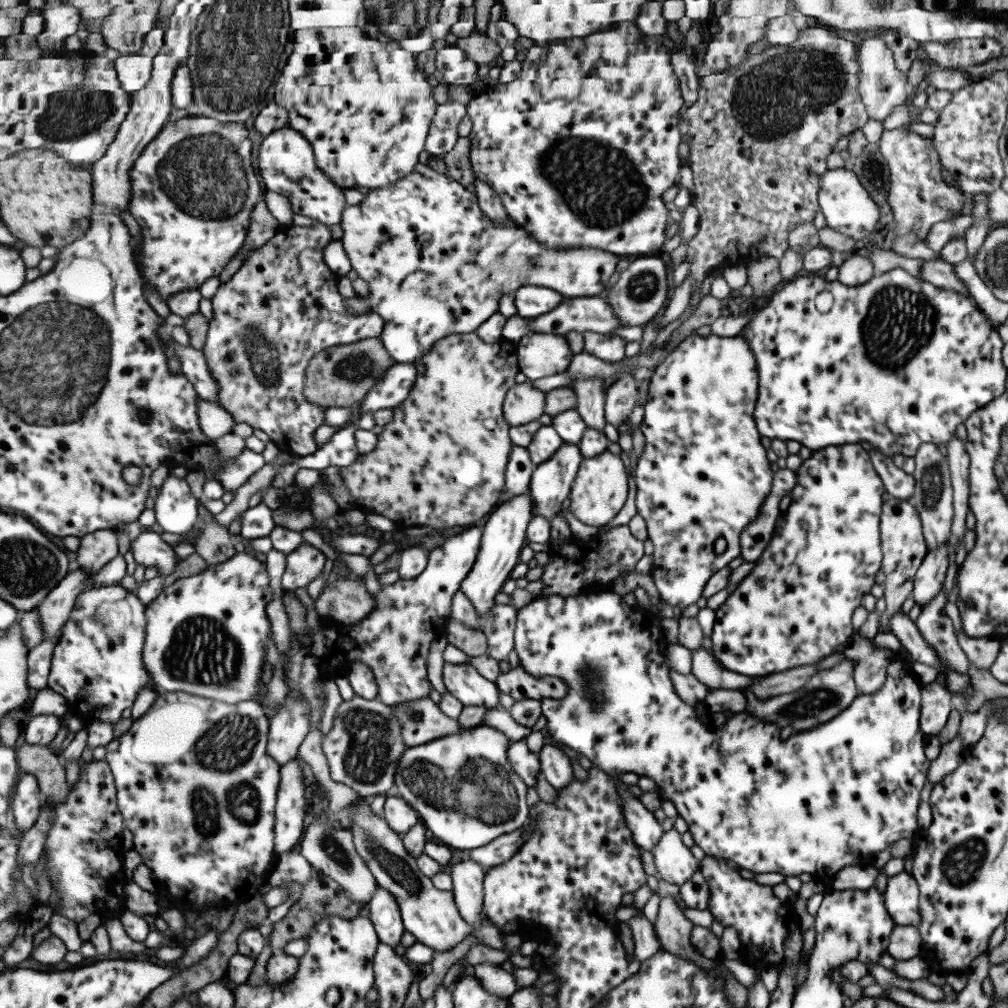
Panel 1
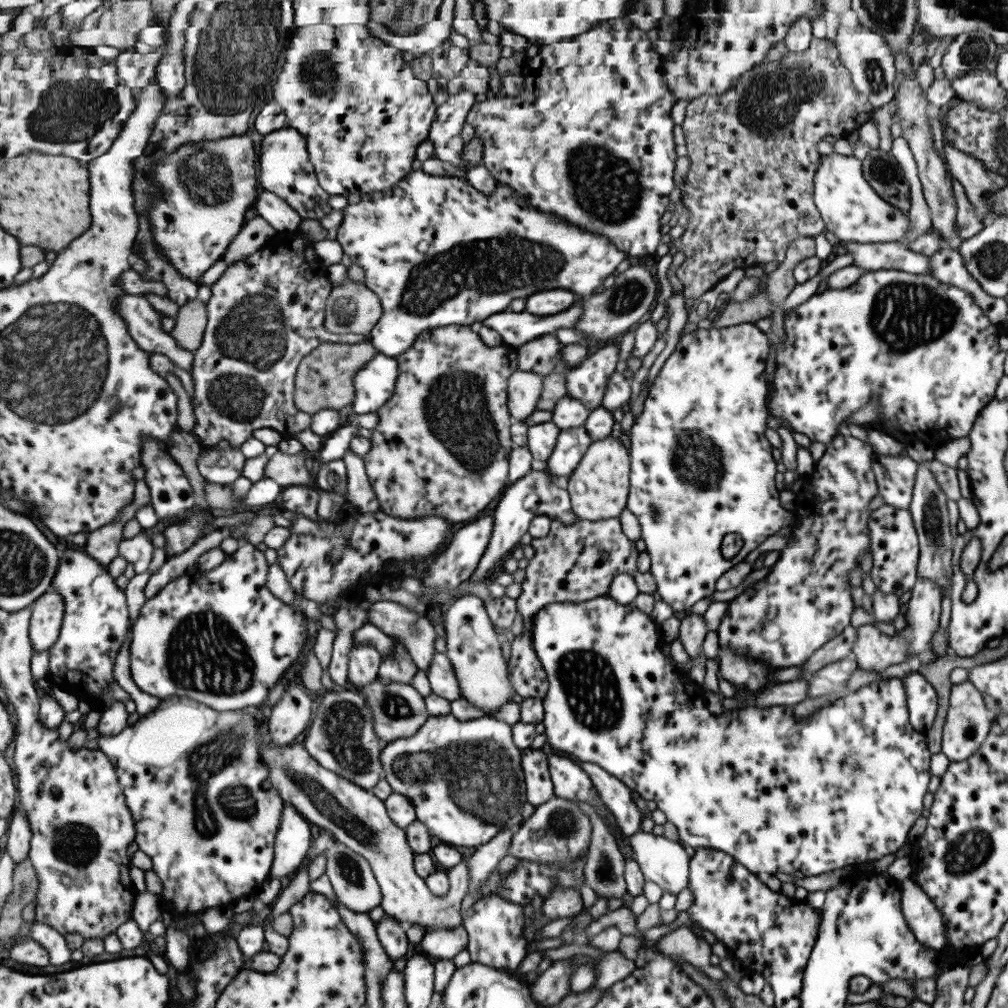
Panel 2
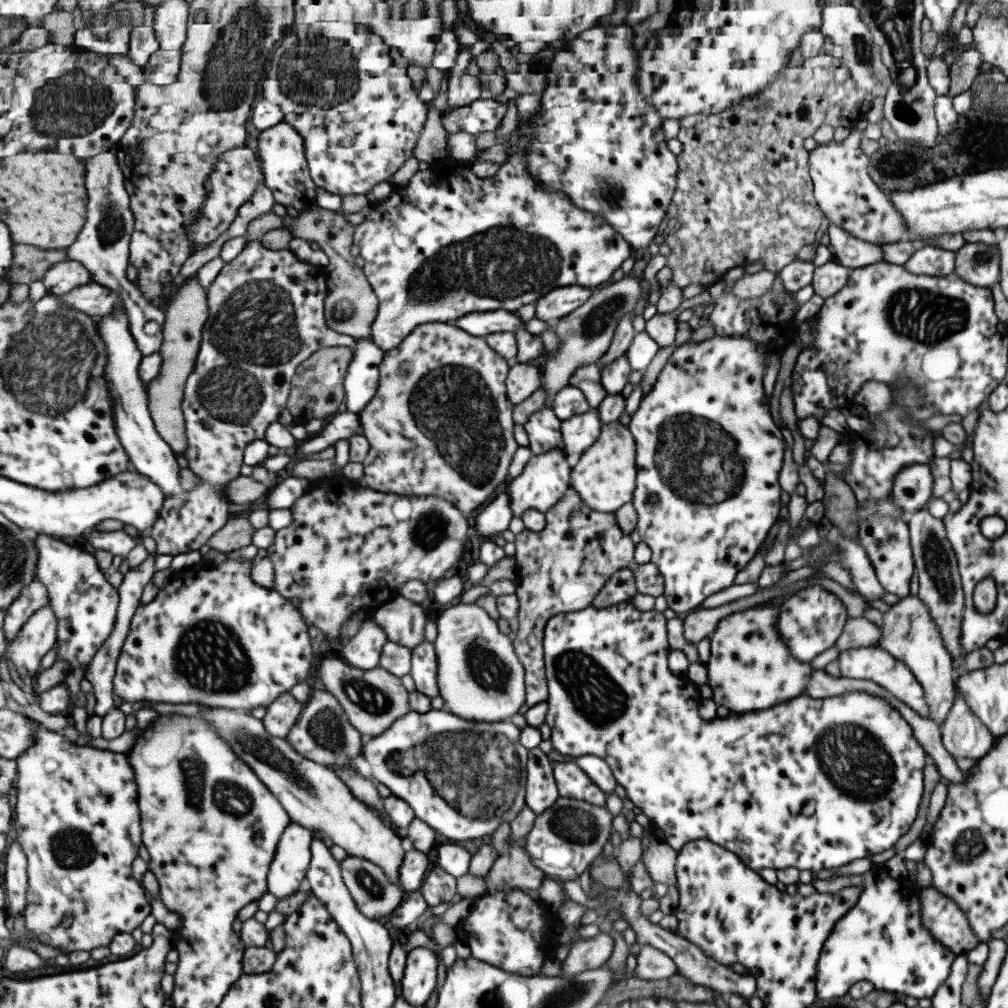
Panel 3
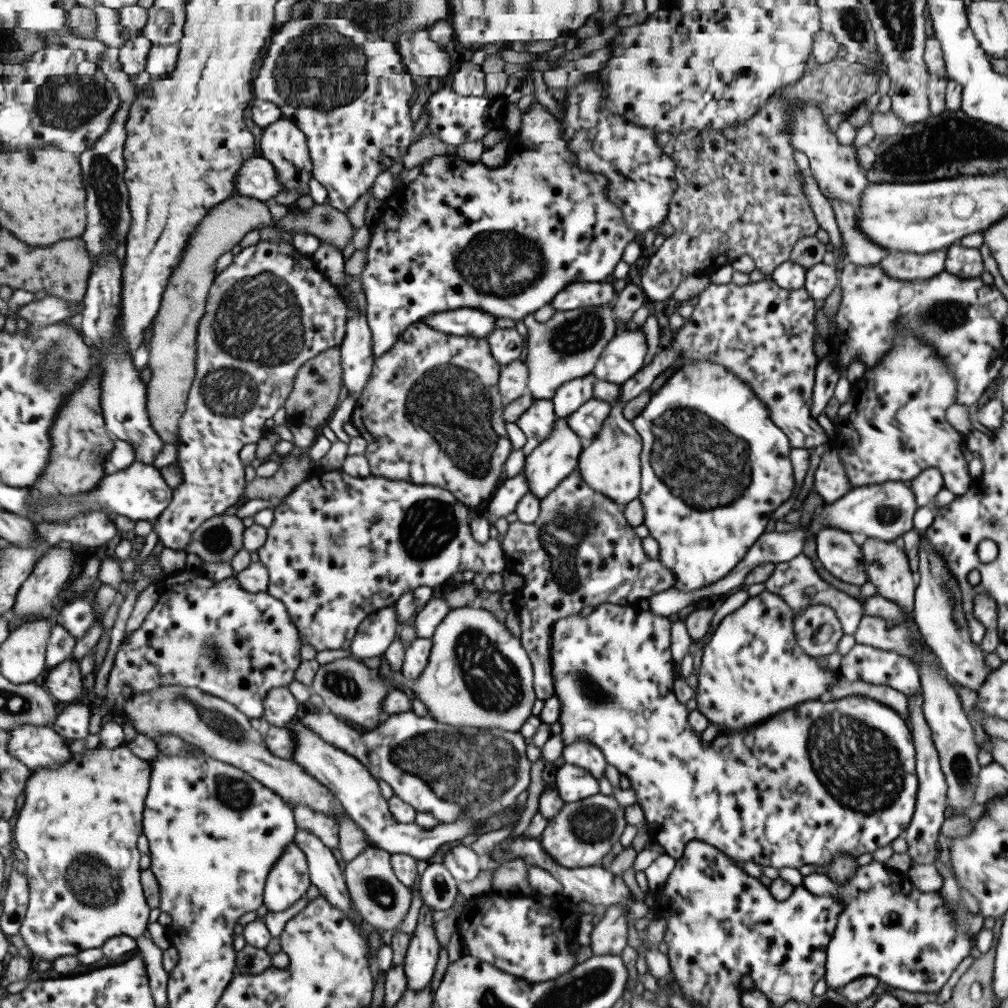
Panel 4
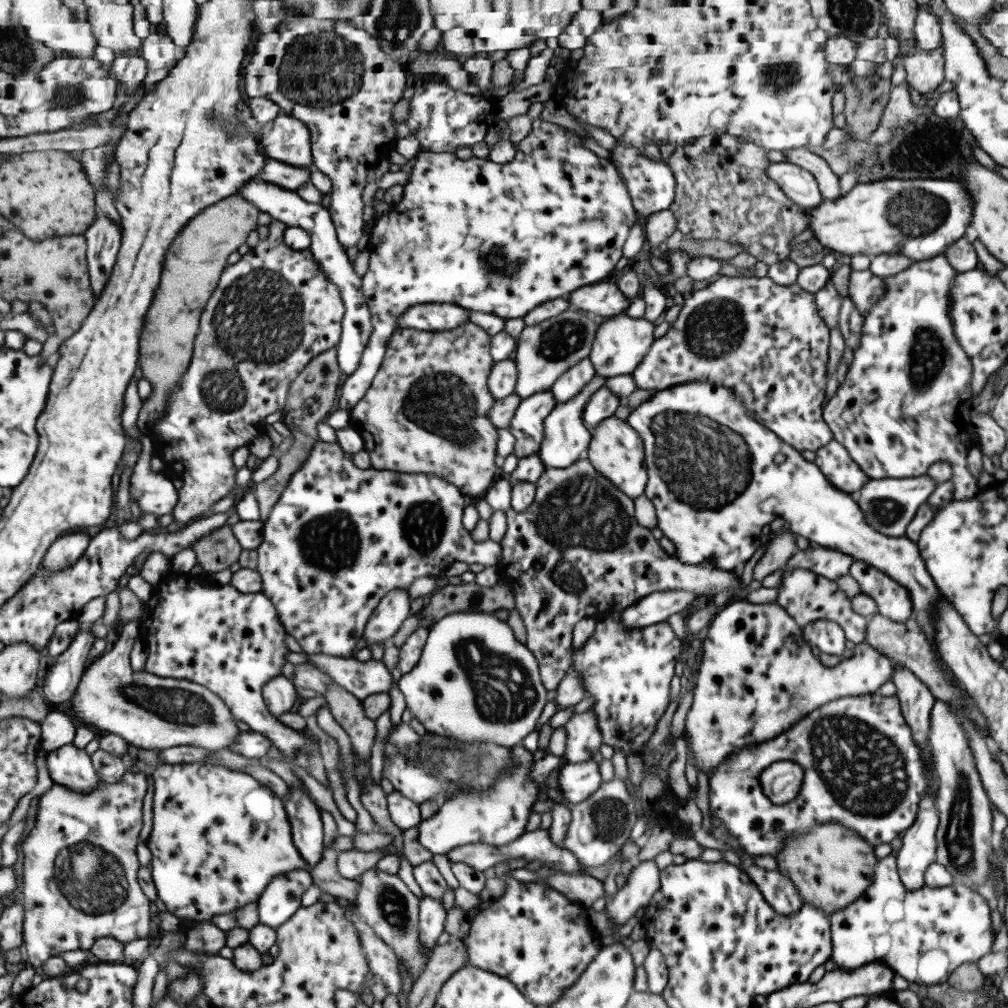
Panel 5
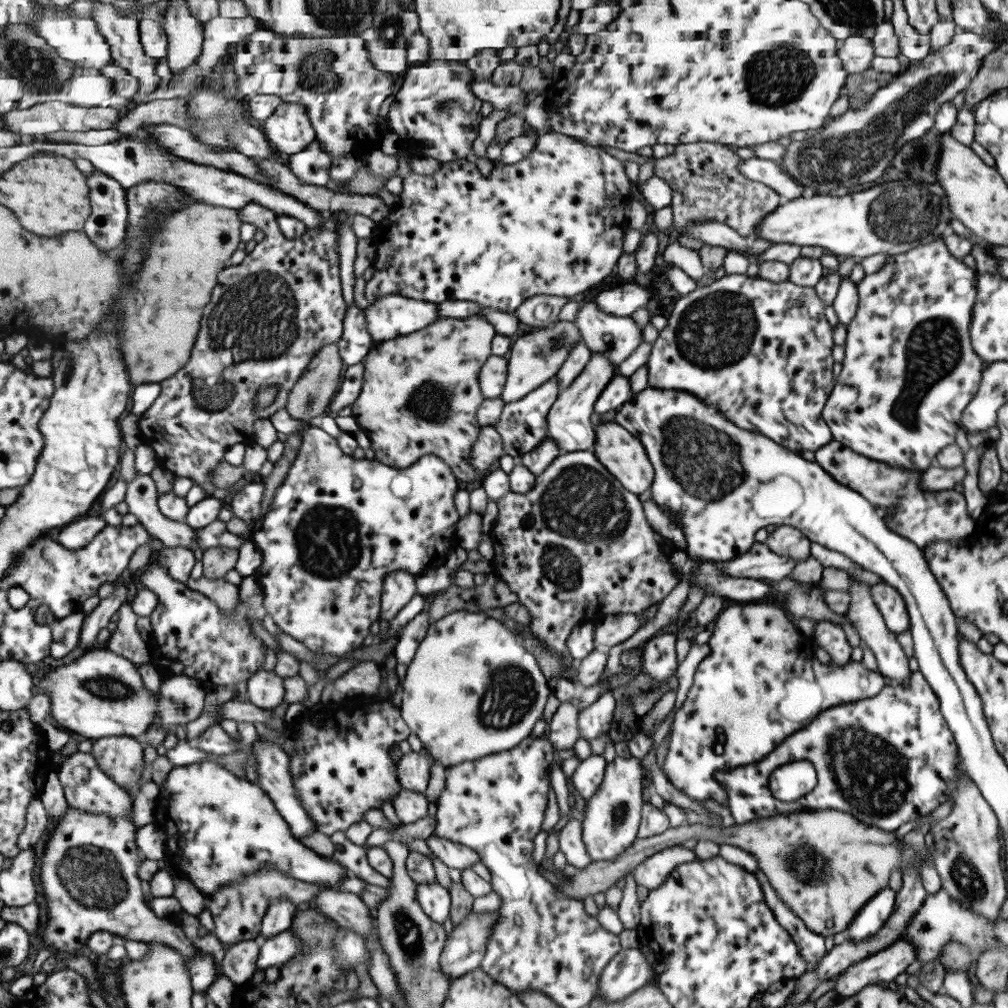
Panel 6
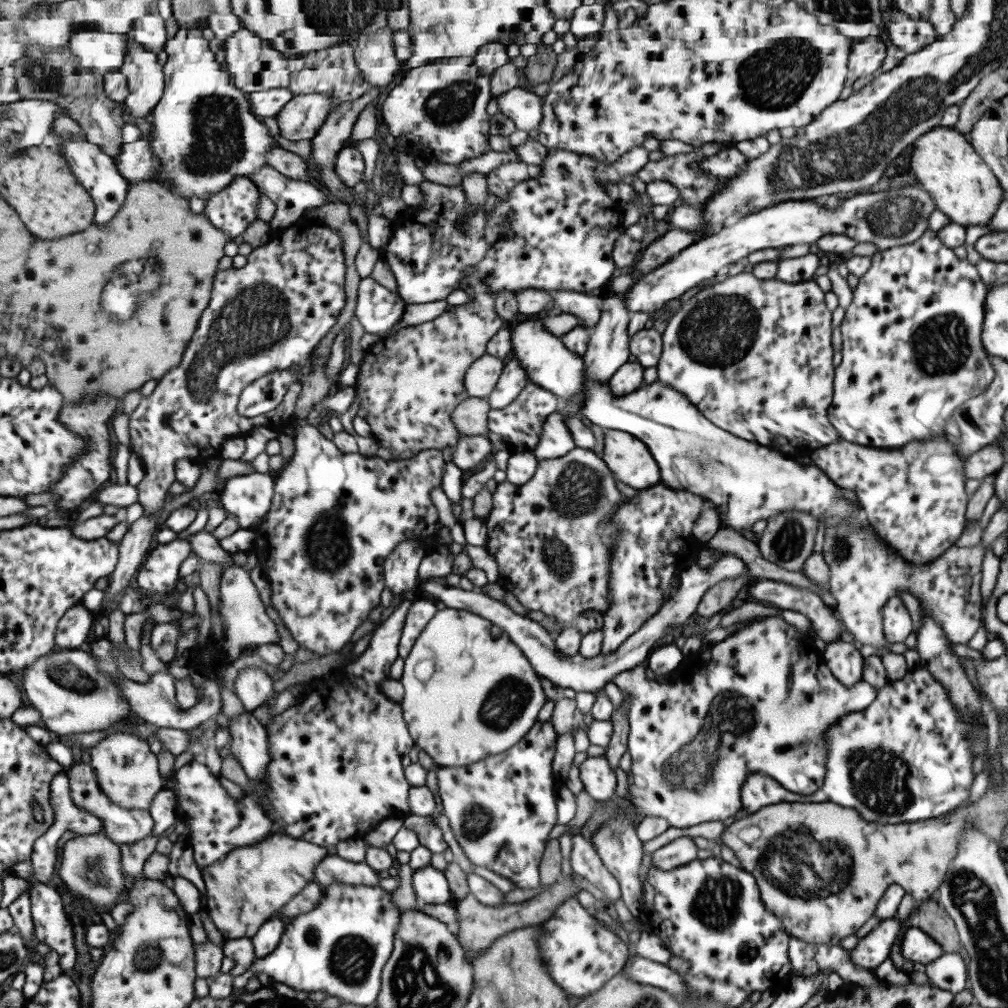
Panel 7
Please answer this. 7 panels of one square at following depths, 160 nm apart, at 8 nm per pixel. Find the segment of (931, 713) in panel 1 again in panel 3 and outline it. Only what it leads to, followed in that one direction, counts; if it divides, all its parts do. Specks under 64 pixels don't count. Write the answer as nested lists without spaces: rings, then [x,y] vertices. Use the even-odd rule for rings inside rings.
[[[859,647],[848,648],[842,650],[839,654],[837,668],[841,677],[854,678],[861,680],[871,680],[875,684],[879,684],[881,688],[890,692],[897,700],[909,705],[911,710],[917,712],[919,716],[922,716],[923,720],[929,720],[927,714],[927,703],[923,698],[923,689],[921,685],[915,680],[915,677],[911,674],[911,671],[896,658],[893,658],[889,653],[886,653],[879,647]]]

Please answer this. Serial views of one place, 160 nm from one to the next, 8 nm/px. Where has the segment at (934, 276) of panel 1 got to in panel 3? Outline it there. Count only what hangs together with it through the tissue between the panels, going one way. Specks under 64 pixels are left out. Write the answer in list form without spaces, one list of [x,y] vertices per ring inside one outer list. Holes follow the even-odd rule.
[[[829,223],[826,232],[829,251],[841,266],[854,269],[884,261],[881,247],[855,238],[840,226]]]

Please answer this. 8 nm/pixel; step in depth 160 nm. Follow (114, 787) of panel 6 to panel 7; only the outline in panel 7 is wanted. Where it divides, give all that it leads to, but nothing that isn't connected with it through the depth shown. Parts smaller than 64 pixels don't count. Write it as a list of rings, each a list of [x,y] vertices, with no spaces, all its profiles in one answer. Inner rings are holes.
[[[80,760],[66,772],[70,780],[72,800],[81,808],[90,810],[90,813],[100,816],[106,824],[106,835],[119,845],[134,844],[153,835],[155,819],[150,810],[141,808],[121,808],[115,804],[103,791],[97,782],[92,763],[82,763]]]

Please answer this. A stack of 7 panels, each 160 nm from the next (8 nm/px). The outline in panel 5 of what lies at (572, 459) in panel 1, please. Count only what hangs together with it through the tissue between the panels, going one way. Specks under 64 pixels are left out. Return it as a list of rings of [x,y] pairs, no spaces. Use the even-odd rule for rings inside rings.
[[[605,387],[598,388],[589,397],[588,403],[584,406],[582,412],[583,424],[590,431],[597,426],[604,418],[612,416],[617,410],[617,406],[623,402],[623,399],[614,395]]]

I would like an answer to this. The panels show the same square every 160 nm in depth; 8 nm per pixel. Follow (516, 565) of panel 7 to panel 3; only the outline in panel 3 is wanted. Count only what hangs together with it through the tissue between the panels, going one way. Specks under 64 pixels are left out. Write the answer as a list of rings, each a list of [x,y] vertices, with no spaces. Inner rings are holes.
[[[569,487],[561,496],[558,503],[549,512],[544,513],[545,528],[538,531],[521,530],[516,534],[516,561],[518,562],[517,596],[519,597],[518,631],[513,636],[515,650],[524,670],[525,700],[527,706],[533,706],[538,702],[547,700],[548,690],[544,671],[542,653],[542,631],[547,620],[556,614],[581,610],[589,604],[604,583],[612,574],[621,568],[627,568],[633,575],[635,588],[638,594],[649,596],[663,595],[663,578],[657,567],[651,563],[637,564],[633,559],[634,544],[629,536],[619,530],[614,520],[614,514],[599,513],[589,510],[583,504],[582,498]]]

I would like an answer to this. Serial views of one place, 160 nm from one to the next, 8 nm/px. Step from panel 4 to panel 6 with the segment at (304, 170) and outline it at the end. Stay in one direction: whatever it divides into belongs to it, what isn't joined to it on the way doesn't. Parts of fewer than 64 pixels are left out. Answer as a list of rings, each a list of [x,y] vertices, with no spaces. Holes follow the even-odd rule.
[[[282,103],[261,126],[284,158],[303,152],[318,138],[310,115],[307,114],[307,106],[303,104]]]

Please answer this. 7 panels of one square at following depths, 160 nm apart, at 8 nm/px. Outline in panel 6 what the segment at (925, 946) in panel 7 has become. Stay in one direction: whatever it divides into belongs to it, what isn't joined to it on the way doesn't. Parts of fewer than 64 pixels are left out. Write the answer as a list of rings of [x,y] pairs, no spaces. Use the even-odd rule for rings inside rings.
[[[897,940],[875,955],[871,955],[863,961],[859,961],[845,969],[845,971],[828,978],[835,980],[833,990],[838,998],[849,998],[857,994],[859,990],[881,980],[884,983],[894,980],[897,974],[905,972],[910,964],[915,962],[915,948],[907,940]]]

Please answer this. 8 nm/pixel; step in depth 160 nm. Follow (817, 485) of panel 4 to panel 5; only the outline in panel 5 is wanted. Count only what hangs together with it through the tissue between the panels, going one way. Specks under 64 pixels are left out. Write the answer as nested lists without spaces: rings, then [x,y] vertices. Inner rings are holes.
[[[833,438],[815,451],[813,463],[835,490],[841,490],[845,494],[855,495],[870,480],[859,465],[851,461],[845,447]]]

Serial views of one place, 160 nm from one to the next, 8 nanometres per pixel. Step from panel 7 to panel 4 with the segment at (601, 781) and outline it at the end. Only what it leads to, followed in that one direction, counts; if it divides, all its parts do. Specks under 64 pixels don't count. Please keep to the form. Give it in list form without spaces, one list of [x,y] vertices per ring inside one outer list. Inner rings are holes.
[[[564,763],[556,770],[555,791],[565,802],[575,802],[598,793],[597,779],[583,767]]]

